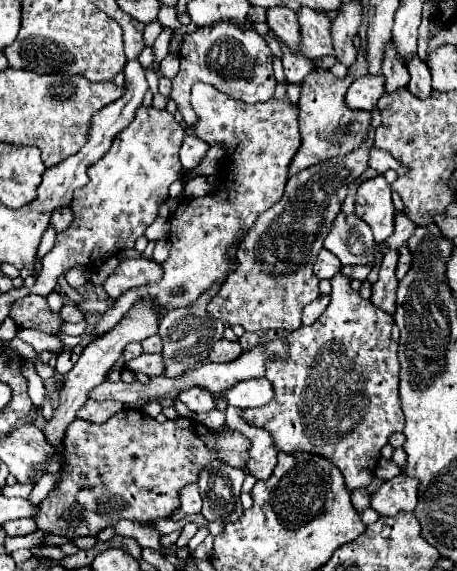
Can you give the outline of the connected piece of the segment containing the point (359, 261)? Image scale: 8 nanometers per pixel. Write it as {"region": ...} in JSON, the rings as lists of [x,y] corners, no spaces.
{"region":[[[344,211],[334,219],[324,247],[332,251],[342,265],[374,265],[372,229],[360,217],[346,215]]]}

